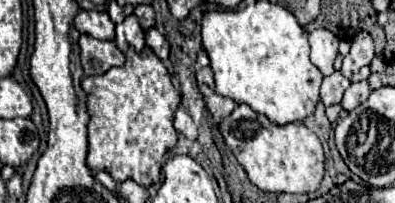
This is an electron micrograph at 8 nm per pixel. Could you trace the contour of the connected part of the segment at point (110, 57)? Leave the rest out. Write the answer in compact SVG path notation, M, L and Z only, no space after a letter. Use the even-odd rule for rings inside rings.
M83 33L79 37L79 47L81 47L81 65L85 75L103 75L111 67L125 63L125 55L117 49L113 41L93 39L91 35Z

